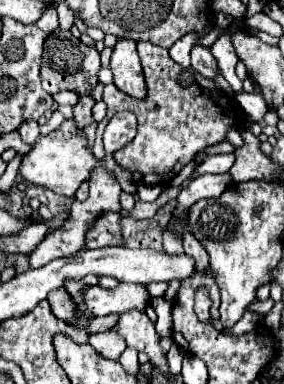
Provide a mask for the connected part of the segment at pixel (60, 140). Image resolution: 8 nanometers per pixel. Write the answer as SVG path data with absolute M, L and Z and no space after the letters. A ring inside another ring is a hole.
M65 120L63 126L59 126L59 130L53 130L51 134L47 136L41 136L37 140L37 144L31 148L29 154L23 156L23 162L21 162L21 176L31 182L31 184L37 184L37 186L47 186L49 190L61 194L61 196L67 196L67 198L73 198L75 192L79 190L79 186L83 182L87 182L91 178L91 172L95 168L105 168L109 170L117 182L121 184L123 192L129 192L129 194L135 194L137 192L137 184L133 182L131 174L127 174L127 170L123 170L115 160L113 156L105 156L103 160L97 160L93 156L93 152L89 150L87 146L87 136L85 136L85 130L79 130L79 126L75 126L75 120Z

